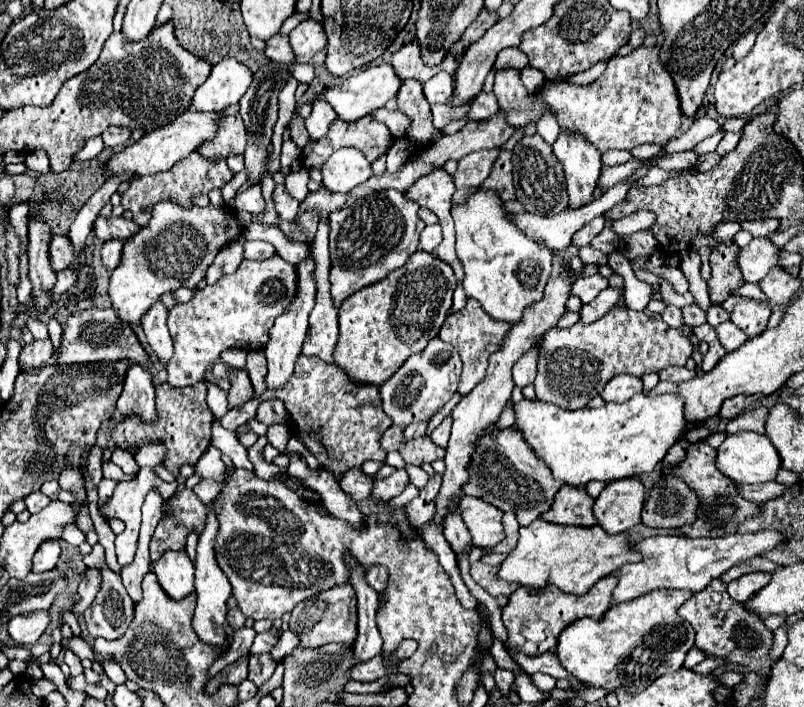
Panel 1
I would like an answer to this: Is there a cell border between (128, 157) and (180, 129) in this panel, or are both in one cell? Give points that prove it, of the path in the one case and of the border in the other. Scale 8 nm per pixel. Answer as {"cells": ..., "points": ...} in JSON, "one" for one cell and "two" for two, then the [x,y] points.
{"cells":"one","points":[[157,138]]}

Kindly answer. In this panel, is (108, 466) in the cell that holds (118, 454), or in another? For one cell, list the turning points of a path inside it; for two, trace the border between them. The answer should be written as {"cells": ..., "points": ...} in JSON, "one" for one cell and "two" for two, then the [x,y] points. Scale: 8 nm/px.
{"cells":"two","points":[[111,460],[114,464],[116,464],[116,466],[119,466],[123,470],[124,474],[136,475]]}

